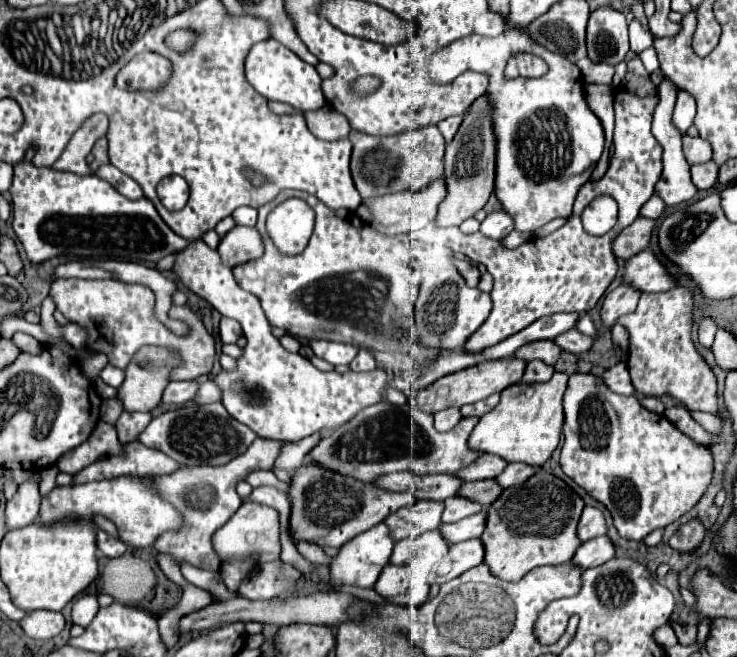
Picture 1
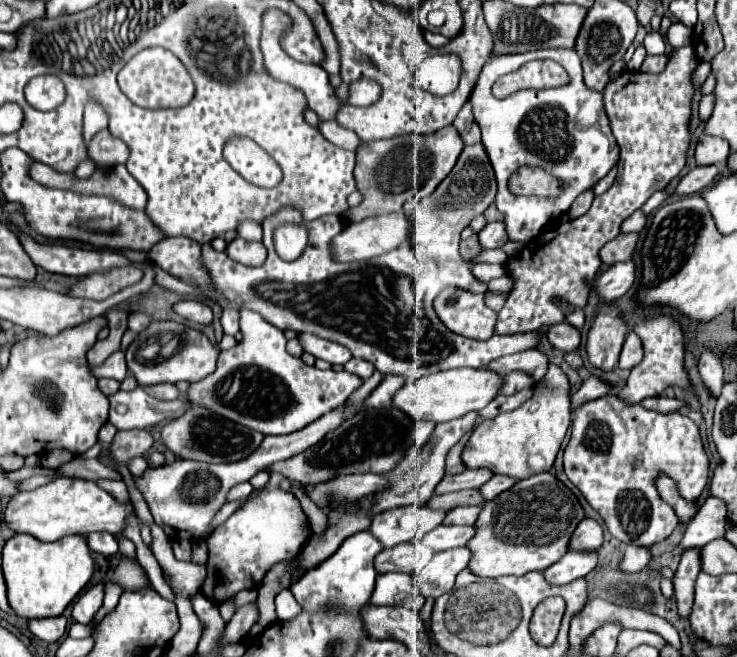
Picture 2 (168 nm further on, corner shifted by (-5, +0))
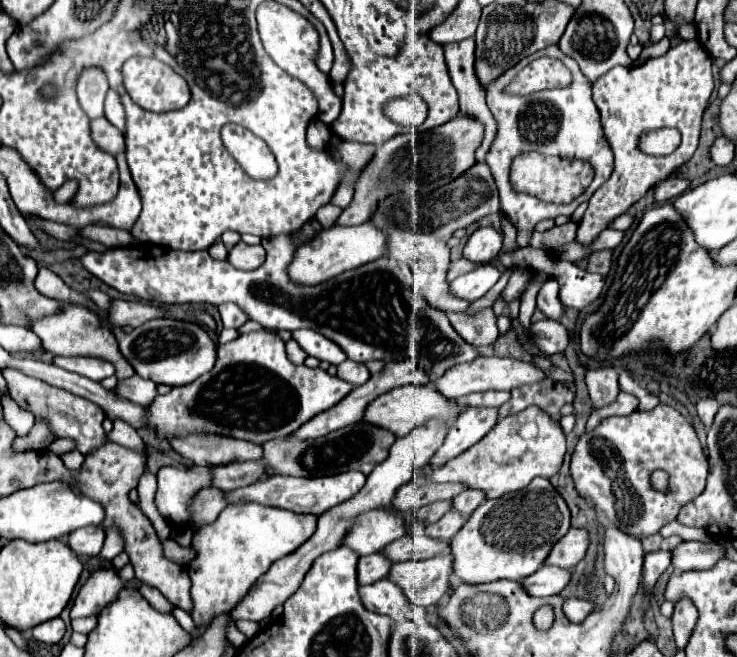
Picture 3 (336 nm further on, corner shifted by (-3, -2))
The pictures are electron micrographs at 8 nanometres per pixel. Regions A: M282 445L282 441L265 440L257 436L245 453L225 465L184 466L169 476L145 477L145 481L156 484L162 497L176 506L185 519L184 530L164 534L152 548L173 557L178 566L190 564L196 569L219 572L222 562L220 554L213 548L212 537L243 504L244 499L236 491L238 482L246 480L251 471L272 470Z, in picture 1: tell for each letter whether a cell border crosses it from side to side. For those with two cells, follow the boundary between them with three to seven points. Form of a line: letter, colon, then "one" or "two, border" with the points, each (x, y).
A: one

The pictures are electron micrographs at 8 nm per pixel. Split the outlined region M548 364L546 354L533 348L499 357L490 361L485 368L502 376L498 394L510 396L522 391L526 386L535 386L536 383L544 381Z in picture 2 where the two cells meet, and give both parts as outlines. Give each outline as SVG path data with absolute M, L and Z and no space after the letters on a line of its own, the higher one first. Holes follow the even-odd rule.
M538 348L528 349L499 357L499 359L490 361L485 368L500 376L508 375L511 372L526 373L535 383L541 383L547 373L549 360L545 353L541 353Z
M511 372L502 376L502 384L499 386L498 394L504 396L514 395L514 393L525 389L526 386L535 386L535 384L526 373Z

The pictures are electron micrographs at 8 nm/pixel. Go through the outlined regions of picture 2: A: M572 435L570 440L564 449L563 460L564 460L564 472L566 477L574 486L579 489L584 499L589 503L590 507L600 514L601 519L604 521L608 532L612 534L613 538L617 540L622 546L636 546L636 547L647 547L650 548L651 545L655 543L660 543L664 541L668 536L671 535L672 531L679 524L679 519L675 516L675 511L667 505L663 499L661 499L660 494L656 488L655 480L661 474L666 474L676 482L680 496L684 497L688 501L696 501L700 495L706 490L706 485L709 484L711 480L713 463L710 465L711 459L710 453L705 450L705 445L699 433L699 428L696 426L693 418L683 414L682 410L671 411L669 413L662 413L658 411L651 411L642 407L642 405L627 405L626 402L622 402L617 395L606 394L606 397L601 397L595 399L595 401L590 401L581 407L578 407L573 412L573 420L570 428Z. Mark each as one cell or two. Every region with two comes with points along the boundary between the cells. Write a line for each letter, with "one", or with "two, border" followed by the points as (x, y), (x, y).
A: one

